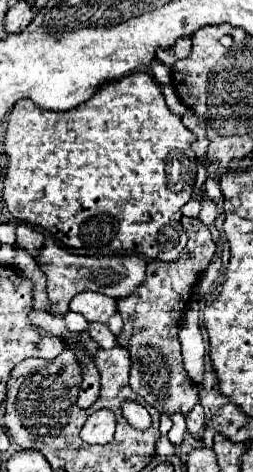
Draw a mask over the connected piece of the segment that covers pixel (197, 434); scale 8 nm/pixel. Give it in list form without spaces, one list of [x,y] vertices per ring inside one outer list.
[[[195,403],[195,407],[187,413],[187,431],[189,431],[195,439],[201,439],[203,429],[205,429],[205,413],[203,413],[201,403]]]

